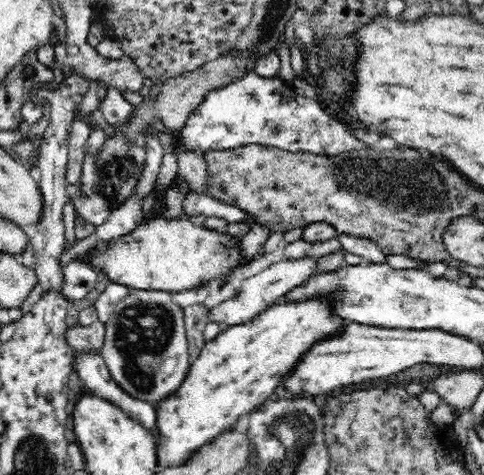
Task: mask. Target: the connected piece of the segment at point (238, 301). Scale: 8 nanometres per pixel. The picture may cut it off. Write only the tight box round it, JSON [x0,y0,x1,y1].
[209,256,317,326]

